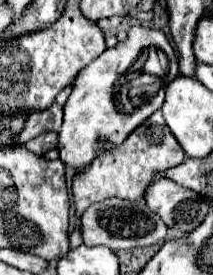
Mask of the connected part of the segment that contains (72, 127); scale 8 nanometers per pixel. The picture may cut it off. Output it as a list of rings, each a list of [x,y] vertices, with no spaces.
[[[144,25],[130,27],[128,37],[124,41],[120,41],[118,47],[106,49],[88,67],[84,67],[74,81],[74,89],[72,89],[72,93],[64,105],[64,123],[62,123],[62,129],[58,133],[60,135],[58,151],[60,151],[60,159],[66,165],[72,165],[76,171],[86,169],[92,163],[92,159],[96,155],[100,155],[100,151],[102,151],[100,137],[106,137],[114,143],[122,143],[130,131],[134,131],[144,119],[148,119],[164,103],[164,95],[154,95],[152,101],[146,101],[146,105],[142,105],[144,109],[134,109],[132,113],[120,113],[118,111],[114,85],[134,65],[134,61],[138,59],[138,55],[142,53],[144,47],[156,47],[168,57],[168,75],[180,73],[178,55],[176,55],[174,47],[170,45],[170,41],[162,29],[150,29]]]

